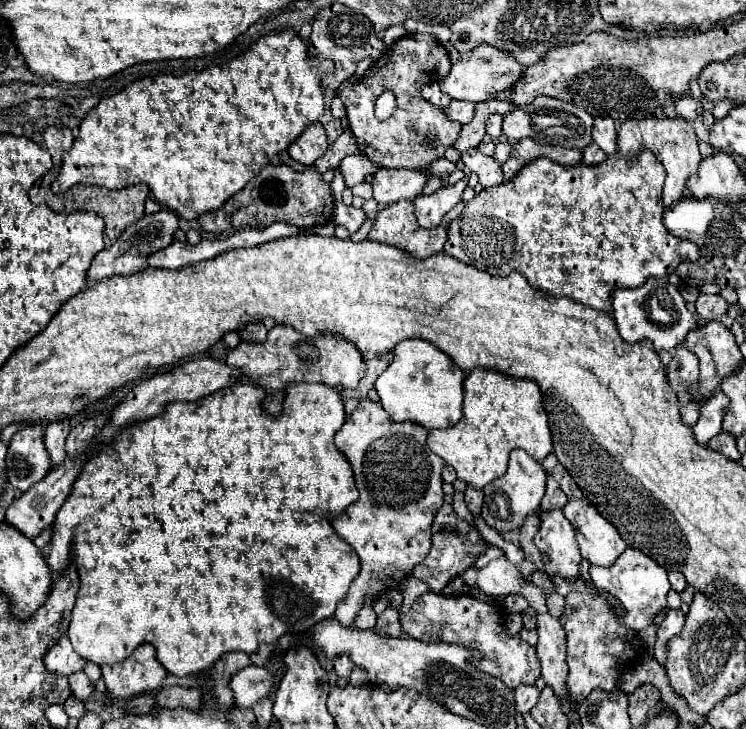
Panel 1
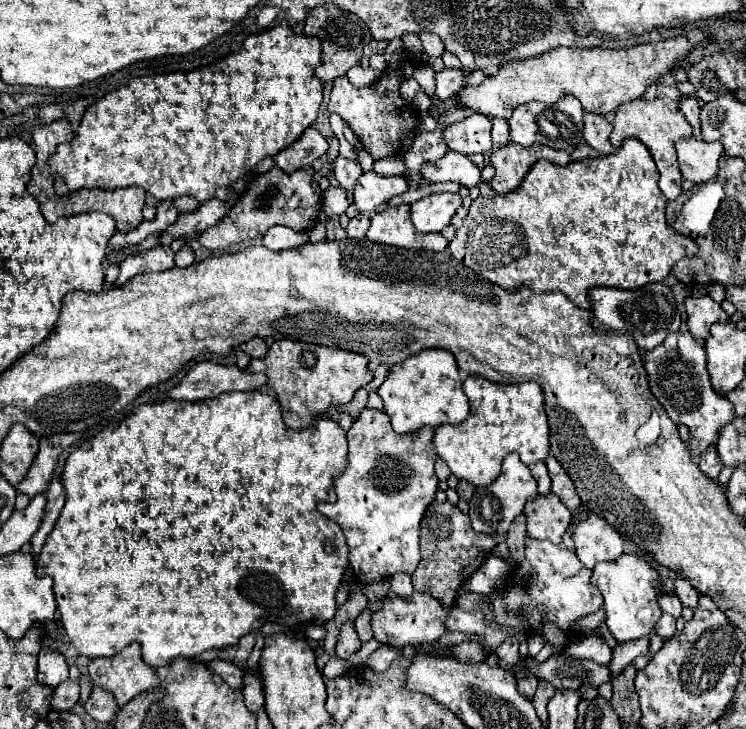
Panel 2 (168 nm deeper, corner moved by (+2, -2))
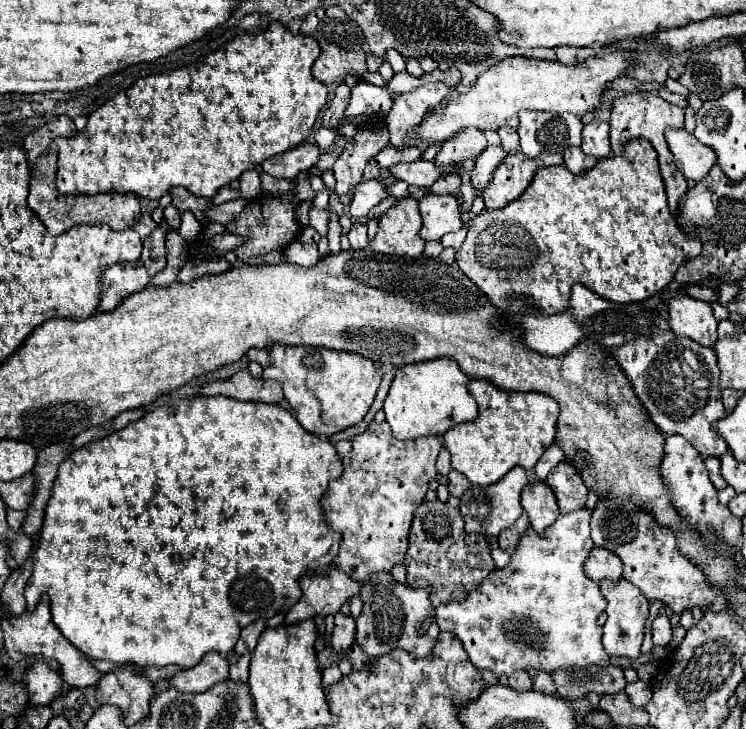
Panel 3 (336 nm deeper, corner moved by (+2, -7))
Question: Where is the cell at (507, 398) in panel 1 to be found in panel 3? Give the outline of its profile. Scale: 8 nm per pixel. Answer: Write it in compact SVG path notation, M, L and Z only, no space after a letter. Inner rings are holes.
M473 379L469 393L479 403L479 417L473 423L455 425L443 435L451 453L451 467L481 487L497 483L517 465L531 471L543 451L555 441L559 417L557 401L541 393L505 391L485 379Z

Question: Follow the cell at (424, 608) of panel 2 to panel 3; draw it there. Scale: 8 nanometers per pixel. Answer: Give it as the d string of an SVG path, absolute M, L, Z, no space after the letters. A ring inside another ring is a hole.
M375 573L361 585L359 597L363 601L363 609L355 619L355 641L371 659L379 659L395 649L405 649L417 657L427 657L433 651L439 627L433 621L435 609L429 601L429 589L413 589L395 581L391 573Z

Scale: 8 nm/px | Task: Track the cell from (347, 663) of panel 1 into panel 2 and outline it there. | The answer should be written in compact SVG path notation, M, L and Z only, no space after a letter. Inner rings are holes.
M353 622L343 624L341 634L339 634L339 638L337 638L337 646L335 646L337 658L347 660L347 658L353 656L359 648L361 648L361 640L359 640L359 636L357 636L357 632L355 632Z

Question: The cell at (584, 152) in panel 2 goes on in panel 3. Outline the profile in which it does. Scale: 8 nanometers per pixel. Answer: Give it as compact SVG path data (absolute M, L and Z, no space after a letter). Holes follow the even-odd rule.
M569 147L569 149L565 149L563 159L565 159L565 167L567 167L573 175L581 175L581 173L593 169L593 165L597 163L595 157L585 155L579 147Z

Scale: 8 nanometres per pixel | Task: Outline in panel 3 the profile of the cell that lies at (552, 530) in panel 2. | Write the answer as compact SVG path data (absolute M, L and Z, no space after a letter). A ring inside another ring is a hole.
M529 481L529 485L521 493L521 505L527 511L531 525L537 533L555 523L555 519L559 517L559 505L555 501L555 495L543 481Z

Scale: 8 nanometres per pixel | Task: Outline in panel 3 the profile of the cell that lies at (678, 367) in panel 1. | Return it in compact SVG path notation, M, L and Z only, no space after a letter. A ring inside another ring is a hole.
M653 329L649 337L637 337L637 341L629 341L629 345L619 345L607 353L629 377L629 383L633 383L633 391L637 393L649 419L665 437L685 437L703 459L721 457L727 451L725 441L711 431L711 425L725 417L717 355L713 349L697 345L687 337L677 337L669 329Z

